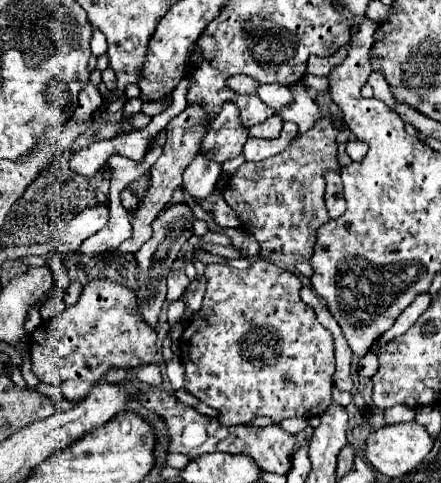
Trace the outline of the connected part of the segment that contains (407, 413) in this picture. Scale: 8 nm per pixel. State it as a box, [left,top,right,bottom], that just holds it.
[384,405,414,425]

